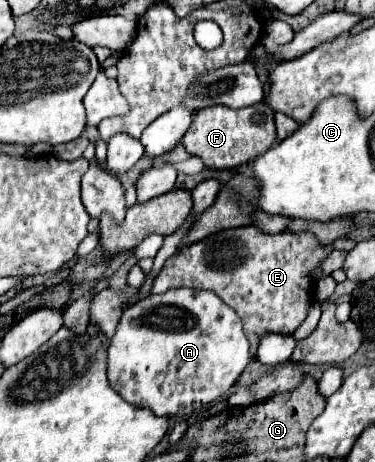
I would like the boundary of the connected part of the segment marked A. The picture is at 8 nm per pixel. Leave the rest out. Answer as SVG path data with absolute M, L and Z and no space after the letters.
M178 288L178 290L168 290L164 294L150 294L150 296L142 298L142 300L138 300L136 304L132 304L124 312L124 316L120 318L120 324L116 328L116 334L114 334L112 342L110 342L110 348L108 348L108 380L110 380L112 388L116 392L120 392L126 402L130 402L134 406L148 406L156 416L188 416L194 410L198 410L198 408L214 402L222 394L226 394L234 386L234 382L238 380L238 376L242 374L242 370L248 366L250 360L252 360L252 356L250 356L250 344L248 344L248 338L242 332L242 324L240 324L240 318L236 316L236 312L230 306L226 306L210 290Z

